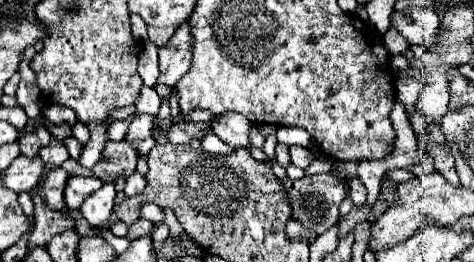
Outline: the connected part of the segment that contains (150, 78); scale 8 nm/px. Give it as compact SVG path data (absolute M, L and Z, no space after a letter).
M145 41L138 55L138 74L143 79L144 85L149 87L156 85L160 74L159 67L157 67L157 51L159 49L155 43Z

